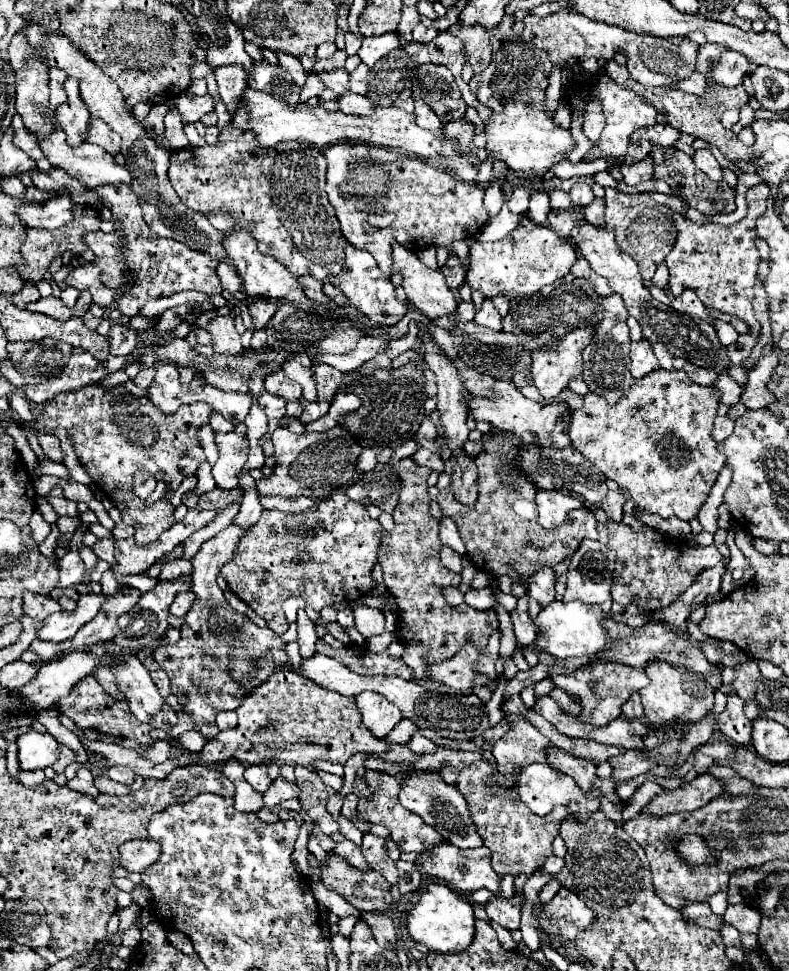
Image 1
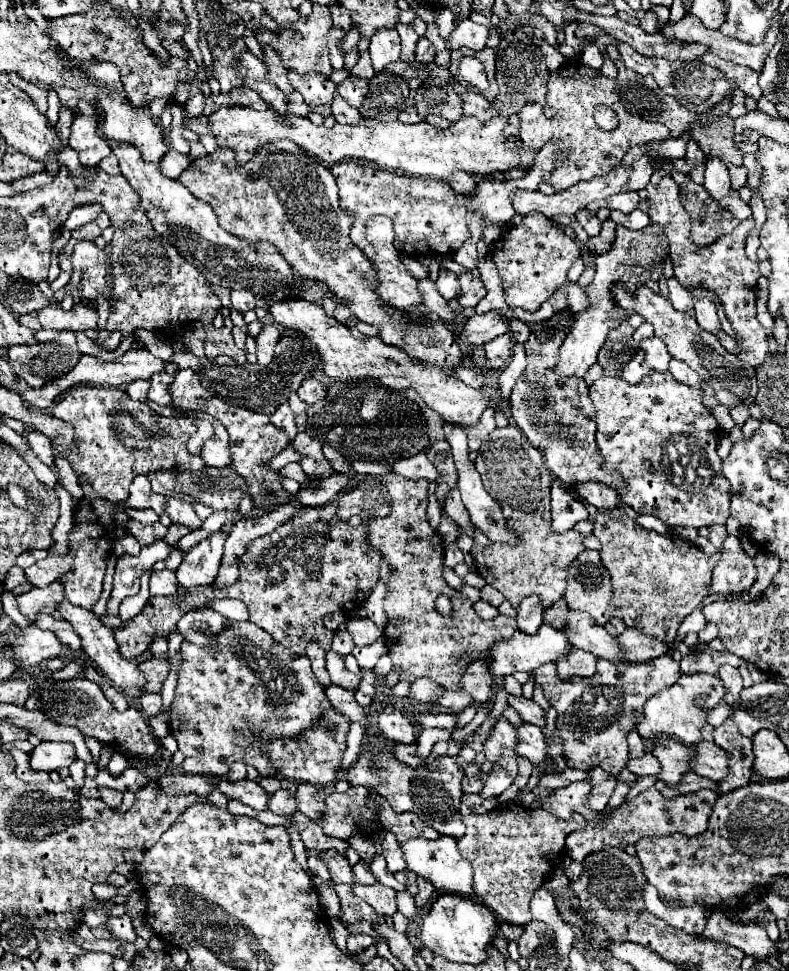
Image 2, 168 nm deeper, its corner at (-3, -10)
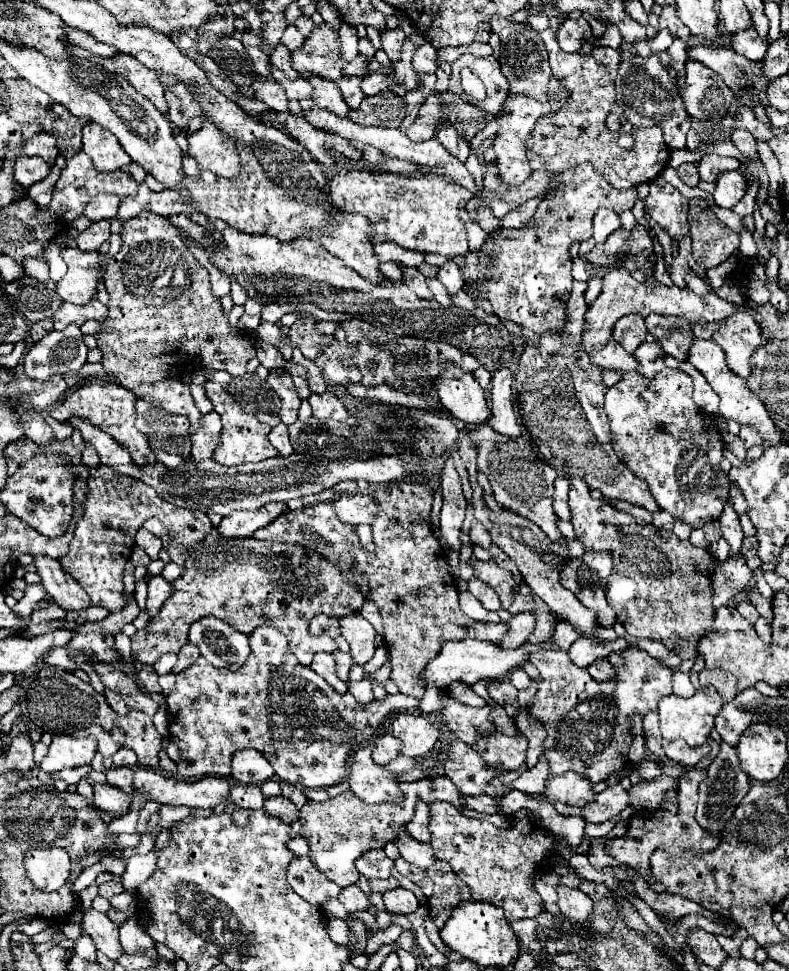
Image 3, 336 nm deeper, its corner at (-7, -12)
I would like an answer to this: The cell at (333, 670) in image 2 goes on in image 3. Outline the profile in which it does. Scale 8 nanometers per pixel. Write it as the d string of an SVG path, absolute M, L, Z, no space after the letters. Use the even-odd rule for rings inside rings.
M336 652L334 654L334 660L336 660L336 674L338 674L338 678L342 680L342 682L348 682L348 672L350 672L350 654L346 654L346 652Z

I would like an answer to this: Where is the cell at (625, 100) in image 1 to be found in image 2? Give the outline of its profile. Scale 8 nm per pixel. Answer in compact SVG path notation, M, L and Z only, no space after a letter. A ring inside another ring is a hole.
M570 60L564 64L566 66L550 72L546 104L526 104L518 114L520 137L526 151L540 152L540 148L550 140L572 142L572 146L568 148L568 156L556 160L554 172L550 180L546 180L554 188L554 192L562 192L578 182L590 180L592 176L610 172L636 144L646 144L650 140L662 140L670 136L664 124L648 122L640 116L628 114L620 104L614 80L602 76L600 70L586 68L578 60ZM615 110L620 118L620 126L619 120L615 120Z

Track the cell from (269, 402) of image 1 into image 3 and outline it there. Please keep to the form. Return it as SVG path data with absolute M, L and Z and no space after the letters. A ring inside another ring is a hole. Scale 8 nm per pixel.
M206 380L203 387L208 398L214 400L214 408L220 414L222 426L224 426L222 428L222 444L218 446L218 450L214 454L214 460L218 464L222 464L222 466L238 466L238 464L260 462L260 460L278 456L278 452L274 450L274 446L270 446L268 441L271 428L267 424L261 423L254 414L240 410L240 404L228 394L221 384ZM219 406L220 408L222 406L222 410L219 410Z

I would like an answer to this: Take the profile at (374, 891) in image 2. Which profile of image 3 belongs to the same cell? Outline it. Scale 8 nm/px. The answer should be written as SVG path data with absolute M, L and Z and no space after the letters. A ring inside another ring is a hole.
M404 888L388 890L384 894L384 904L386 904L386 910L394 914L412 914L418 908L416 896Z

